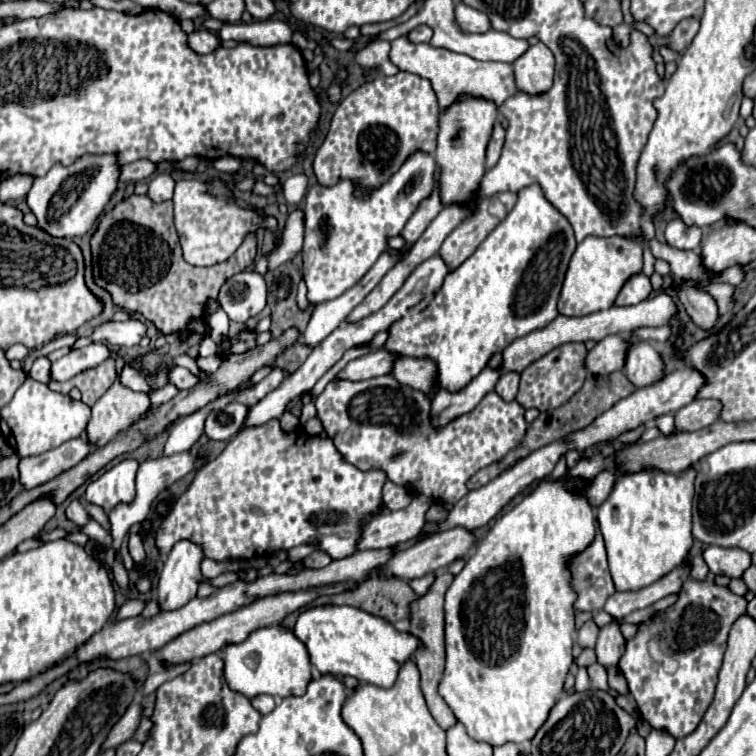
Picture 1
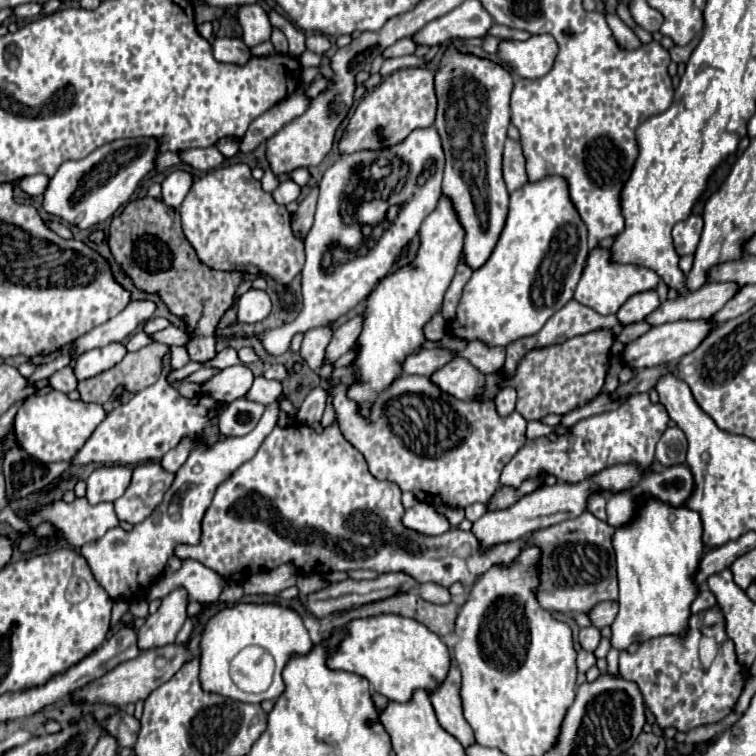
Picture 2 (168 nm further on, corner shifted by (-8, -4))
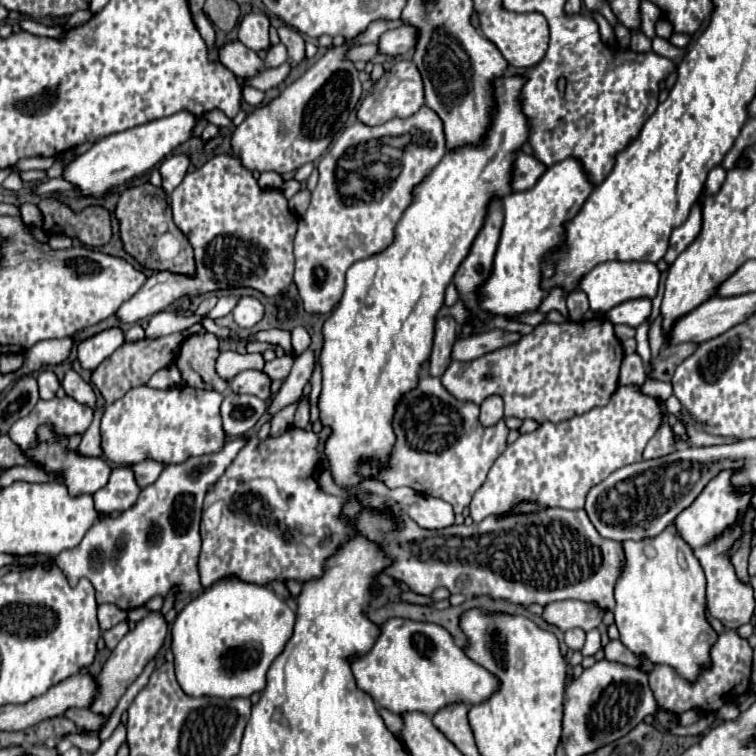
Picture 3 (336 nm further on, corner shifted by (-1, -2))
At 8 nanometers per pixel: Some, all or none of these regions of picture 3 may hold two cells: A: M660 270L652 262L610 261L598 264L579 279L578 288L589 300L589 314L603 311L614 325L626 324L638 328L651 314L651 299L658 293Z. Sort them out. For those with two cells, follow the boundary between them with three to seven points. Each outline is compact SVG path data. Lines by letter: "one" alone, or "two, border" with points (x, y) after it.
A: two, border (650, 299), (648, 297), (626, 299), (605, 312)

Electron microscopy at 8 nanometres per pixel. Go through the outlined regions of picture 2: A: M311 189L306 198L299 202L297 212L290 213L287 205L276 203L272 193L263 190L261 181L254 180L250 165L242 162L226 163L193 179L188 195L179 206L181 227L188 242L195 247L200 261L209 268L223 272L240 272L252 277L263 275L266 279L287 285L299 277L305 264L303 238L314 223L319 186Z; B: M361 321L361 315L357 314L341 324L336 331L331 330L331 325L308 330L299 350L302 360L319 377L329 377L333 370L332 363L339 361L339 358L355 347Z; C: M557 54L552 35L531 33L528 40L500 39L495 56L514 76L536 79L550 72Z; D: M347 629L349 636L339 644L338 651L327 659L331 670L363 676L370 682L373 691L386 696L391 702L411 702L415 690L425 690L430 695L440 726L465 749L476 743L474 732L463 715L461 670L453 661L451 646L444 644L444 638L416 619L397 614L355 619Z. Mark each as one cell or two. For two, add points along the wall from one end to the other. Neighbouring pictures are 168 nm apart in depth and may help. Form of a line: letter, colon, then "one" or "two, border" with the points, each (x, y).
A: two, border (293, 213), (290, 220), (291, 230), (297, 237), (302, 239)
B: two, border (333, 331), (323, 355), (323, 361), (331, 364)
C: one
D: two, border (453, 661), (445, 679), (430, 695)

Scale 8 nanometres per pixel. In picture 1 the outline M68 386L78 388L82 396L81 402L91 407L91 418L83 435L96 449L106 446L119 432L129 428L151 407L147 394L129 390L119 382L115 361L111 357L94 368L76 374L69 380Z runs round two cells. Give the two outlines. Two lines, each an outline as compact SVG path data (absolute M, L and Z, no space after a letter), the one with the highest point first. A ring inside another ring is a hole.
M111 357L100 365L83 370L68 382L68 386L76 387L81 392L81 402L87 406L94 406L95 402L115 384L118 379L115 361Z
M116 379L115 384L91 406L91 418L83 435L96 449L102 448L139 420L149 407L151 402L147 394L129 390Z

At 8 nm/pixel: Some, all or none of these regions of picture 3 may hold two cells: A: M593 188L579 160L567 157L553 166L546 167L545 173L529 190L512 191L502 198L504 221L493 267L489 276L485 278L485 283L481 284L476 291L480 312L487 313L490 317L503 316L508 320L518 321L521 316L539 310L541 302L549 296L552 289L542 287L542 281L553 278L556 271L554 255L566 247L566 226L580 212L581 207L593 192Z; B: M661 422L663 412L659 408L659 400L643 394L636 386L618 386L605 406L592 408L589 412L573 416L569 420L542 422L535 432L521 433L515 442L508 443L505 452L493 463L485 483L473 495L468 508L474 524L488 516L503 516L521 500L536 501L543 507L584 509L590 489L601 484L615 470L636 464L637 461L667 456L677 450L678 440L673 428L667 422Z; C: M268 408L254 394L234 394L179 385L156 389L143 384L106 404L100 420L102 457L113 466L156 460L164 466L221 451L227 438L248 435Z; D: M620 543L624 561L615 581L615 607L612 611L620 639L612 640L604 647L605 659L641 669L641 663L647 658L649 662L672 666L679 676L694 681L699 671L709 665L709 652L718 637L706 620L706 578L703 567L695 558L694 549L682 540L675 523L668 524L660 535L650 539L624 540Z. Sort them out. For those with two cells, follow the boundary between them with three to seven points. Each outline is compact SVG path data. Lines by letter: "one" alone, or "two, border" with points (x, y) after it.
A: one
B: two, border (661, 423), (642, 451), (644, 459)
C: two, border (224, 393), (219, 407), (219, 414), (221, 427), (227, 437)
D: two, border (620, 639), (631, 651), (641, 653), (646, 657)

